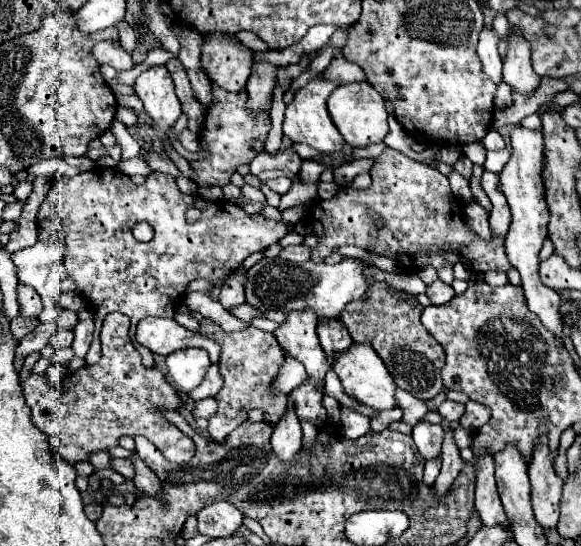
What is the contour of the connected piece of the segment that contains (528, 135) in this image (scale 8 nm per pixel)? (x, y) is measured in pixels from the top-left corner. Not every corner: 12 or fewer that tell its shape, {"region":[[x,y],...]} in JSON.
{"region":[[515,127],[501,189],[505,251],[527,305],[561,341],[559,293],[539,277],[549,211],[541,131]]}

